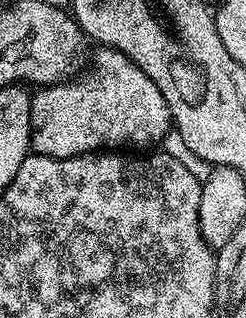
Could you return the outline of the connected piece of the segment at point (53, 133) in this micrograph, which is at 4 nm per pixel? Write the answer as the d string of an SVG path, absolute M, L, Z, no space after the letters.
M96 49L99 50L96 53L94 50L89 68L78 79L44 85L31 93L31 148L38 156L69 159L86 153L123 151L128 147L135 151L143 151L148 147L158 146L163 137L172 132L169 103L165 103L161 87L157 87L157 83L153 83L153 79L149 79L149 75L145 75L145 71L141 71L141 67L137 67L137 63L129 60L119 49Z

